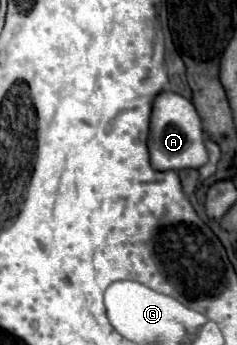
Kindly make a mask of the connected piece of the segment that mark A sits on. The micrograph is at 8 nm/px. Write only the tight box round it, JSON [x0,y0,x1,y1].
[149,91,207,171]

